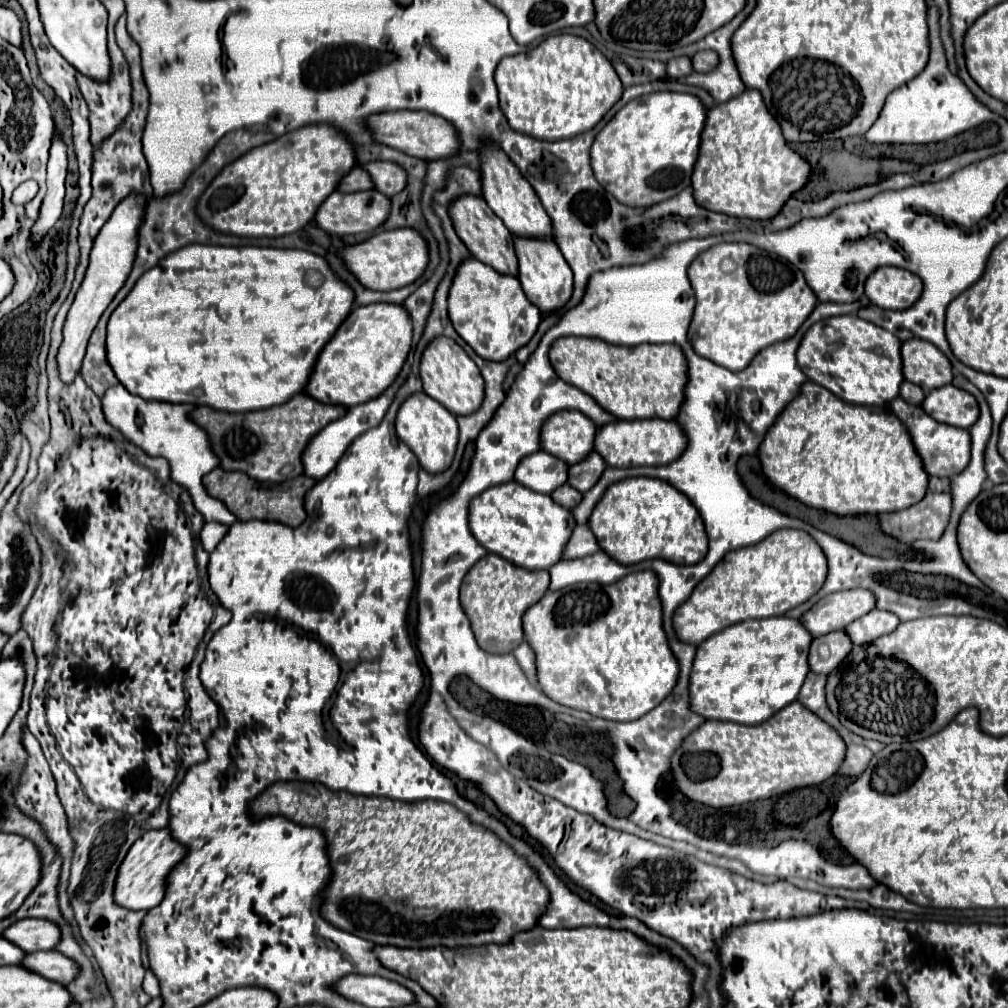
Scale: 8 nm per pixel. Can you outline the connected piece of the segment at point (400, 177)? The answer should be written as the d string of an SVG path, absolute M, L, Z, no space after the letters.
M372 161L372 163L366 163L362 167L368 169L372 181L376 181L376 189L380 193L386 193L388 197L398 195L408 185L408 173L398 163Z

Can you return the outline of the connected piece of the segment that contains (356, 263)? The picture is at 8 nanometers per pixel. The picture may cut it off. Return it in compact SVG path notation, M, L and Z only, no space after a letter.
M412 227L382 231L360 245L342 249L340 257L346 261L348 269L358 277L358 281L374 291L392 291L392 289L406 287L414 283L430 263L426 239Z

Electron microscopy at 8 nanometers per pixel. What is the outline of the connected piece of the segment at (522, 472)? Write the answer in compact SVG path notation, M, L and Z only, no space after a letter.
M538 451L520 461L514 479L532 491L550 495L568 481L568 465L546 451Z

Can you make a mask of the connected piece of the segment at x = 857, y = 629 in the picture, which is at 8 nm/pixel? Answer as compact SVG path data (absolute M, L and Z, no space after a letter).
M874 609L866 617L852 621L852 625L848 625L846 633L850 635L852 643L866 645L866 643L872 643L874 639L878 639L880 635L892 633L898 625L900 625L900 619L894 613Z

